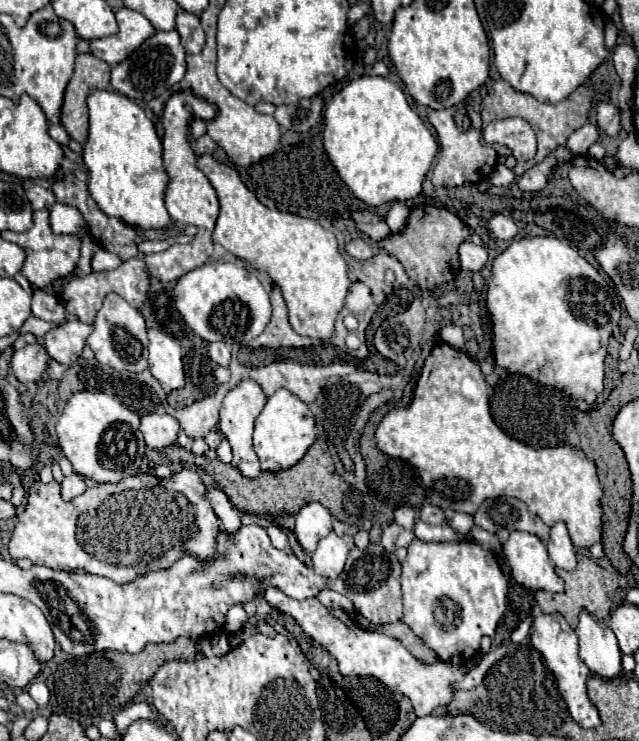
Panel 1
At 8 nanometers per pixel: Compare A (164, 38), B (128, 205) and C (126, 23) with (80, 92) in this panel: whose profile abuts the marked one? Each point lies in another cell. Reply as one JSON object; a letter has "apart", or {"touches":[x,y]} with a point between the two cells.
{"A":{"touches":[110,77]},"B":{"touches":[88,111]},"C":{"touches":[100,59]}}

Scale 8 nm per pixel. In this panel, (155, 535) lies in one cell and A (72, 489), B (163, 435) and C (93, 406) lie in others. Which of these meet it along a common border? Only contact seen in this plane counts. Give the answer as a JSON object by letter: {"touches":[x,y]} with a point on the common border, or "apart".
{"A":{"touches":[72,497]},"B":"apart","C":{"touches":[111,482]}}

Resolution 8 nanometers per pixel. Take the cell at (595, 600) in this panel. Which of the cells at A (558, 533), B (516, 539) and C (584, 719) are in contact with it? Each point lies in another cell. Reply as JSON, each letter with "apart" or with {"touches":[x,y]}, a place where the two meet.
{"A":{"touches":[572,569]},"B":{"touches":[554,592]},"C":{"touches":[552,613]}}

